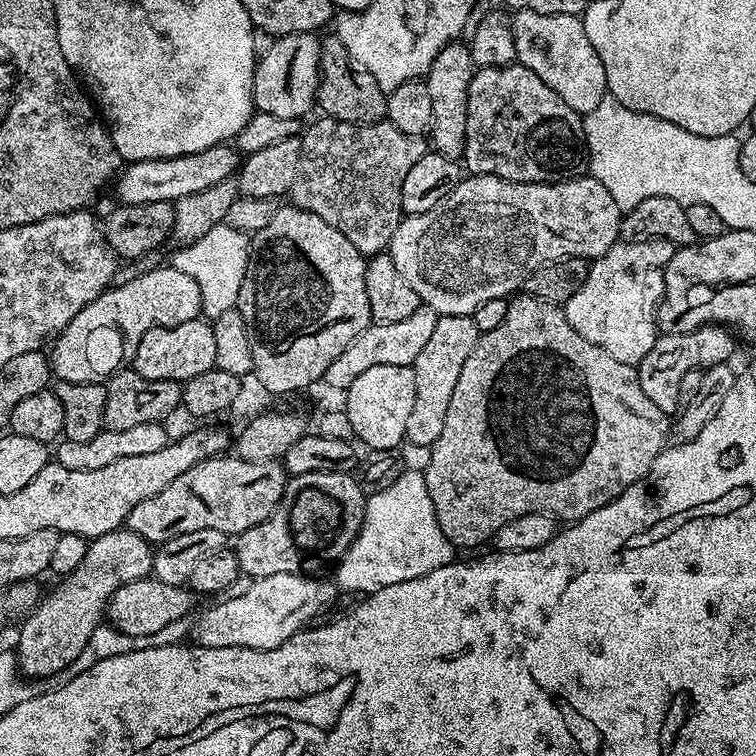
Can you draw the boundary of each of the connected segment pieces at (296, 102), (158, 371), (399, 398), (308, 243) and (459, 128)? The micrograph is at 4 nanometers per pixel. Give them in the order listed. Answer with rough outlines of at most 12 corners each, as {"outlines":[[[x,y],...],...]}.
{"outlines":[[[277,36],[258,57],[255,111],[305,119],[320,85],[321,41]],[[212,325],[146,330],[130,364],[183,382],[216,367]],[[370,366],[342,410],[365,449],[405,443],[411,366]],[[277,207],[238,303],[254,380],[300,392],[373,323],[365,256]],[[448,43],[426,75],[431,147],[459,161],[476,71],[467,43]]]}

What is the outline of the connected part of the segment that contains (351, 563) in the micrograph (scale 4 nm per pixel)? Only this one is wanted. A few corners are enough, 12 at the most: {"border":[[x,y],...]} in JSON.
{"border":[[423,472],[364,502],[337,589],[371,594],[453,563]]}

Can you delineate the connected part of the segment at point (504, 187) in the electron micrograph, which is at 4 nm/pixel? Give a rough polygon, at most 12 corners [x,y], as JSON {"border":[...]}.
{"border":[[473,176],[388,255],[421,305],[471,316],[595,258],[622,209],[591,176]]}

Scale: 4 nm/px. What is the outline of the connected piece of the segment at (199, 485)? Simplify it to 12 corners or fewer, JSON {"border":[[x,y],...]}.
{"border":[[211,456],[130,510],[153,546],[258,526],[290,477],[279,459]]}

